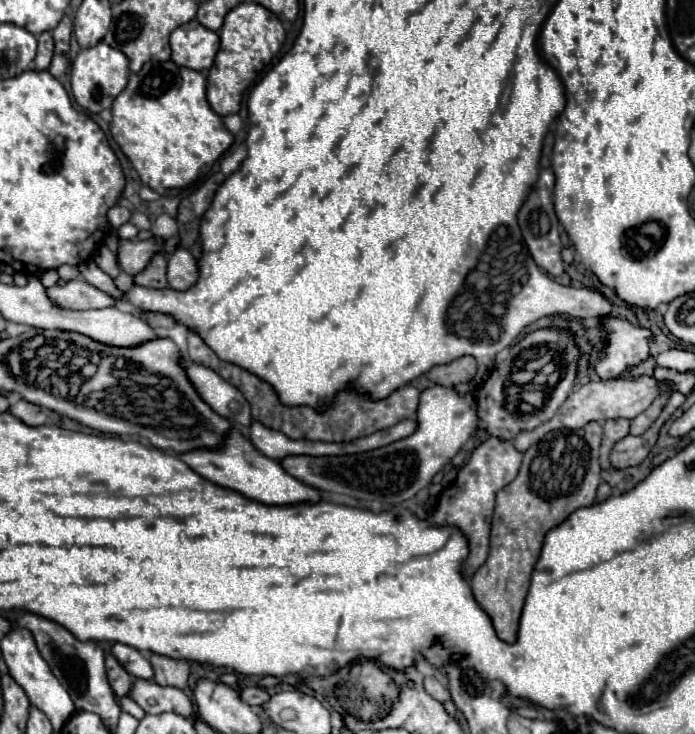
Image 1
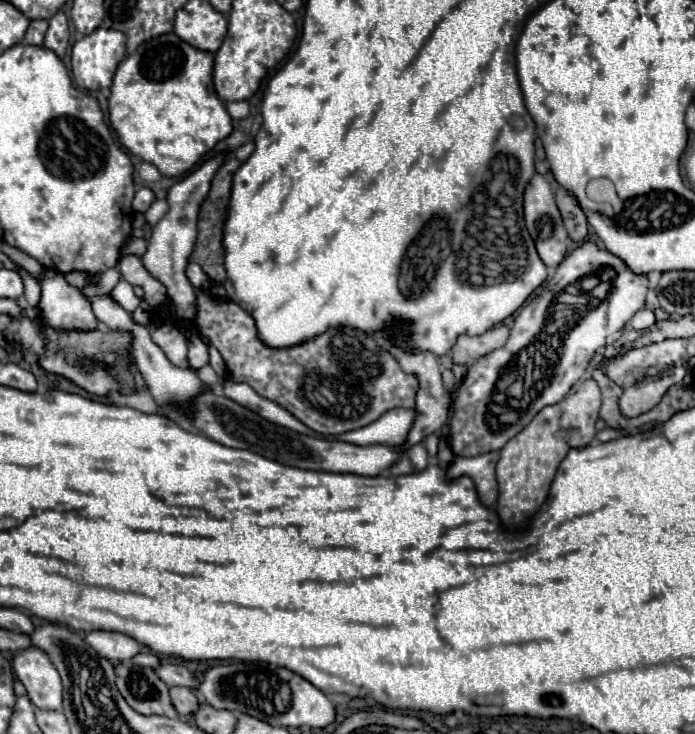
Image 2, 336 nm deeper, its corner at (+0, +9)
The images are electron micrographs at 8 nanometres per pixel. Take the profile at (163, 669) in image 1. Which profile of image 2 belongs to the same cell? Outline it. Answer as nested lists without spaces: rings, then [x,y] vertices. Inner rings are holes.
[[[172,687],[170,693],[172,693],[172,703],[174,703],[180,717],[190,717],[190,715],[194,715],[198,711],[200,699],[192,689],[188,689],[188,687]]]

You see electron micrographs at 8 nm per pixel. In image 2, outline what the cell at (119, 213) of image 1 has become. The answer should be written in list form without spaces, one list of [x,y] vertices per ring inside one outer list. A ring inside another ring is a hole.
[[[140,187],[140,189],[136,191],[136,195],[134,195],[132,207],[134,207],[134,211],[144,213],[144,211],[148,211],[148,207],[152,205],[152,201],[154,201],[154,199],[156,199],[156,197],[154,197],[152,189],[148,189],[148,187]]]

